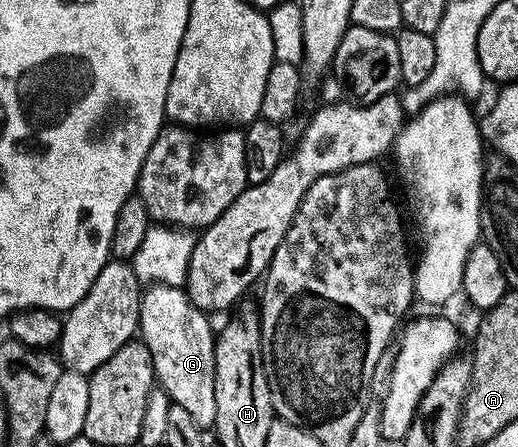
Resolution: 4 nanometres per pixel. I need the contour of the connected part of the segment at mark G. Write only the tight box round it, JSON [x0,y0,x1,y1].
[139,283,215,429]

